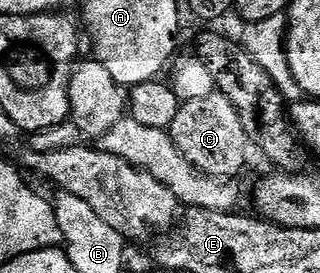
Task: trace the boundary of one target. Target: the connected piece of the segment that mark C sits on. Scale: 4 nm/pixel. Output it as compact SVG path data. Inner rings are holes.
M220 93L183 101L168 133L186 160L207 176L237 179L236 176L248 160L250 141L242 124L241 114L234 104Z

